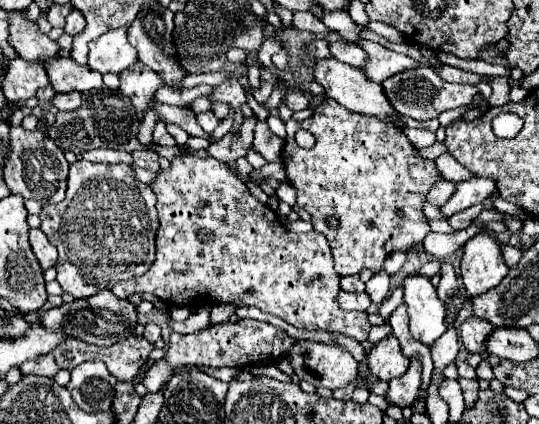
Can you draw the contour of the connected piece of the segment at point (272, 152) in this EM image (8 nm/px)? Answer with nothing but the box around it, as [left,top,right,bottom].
[254,120,284,162]

